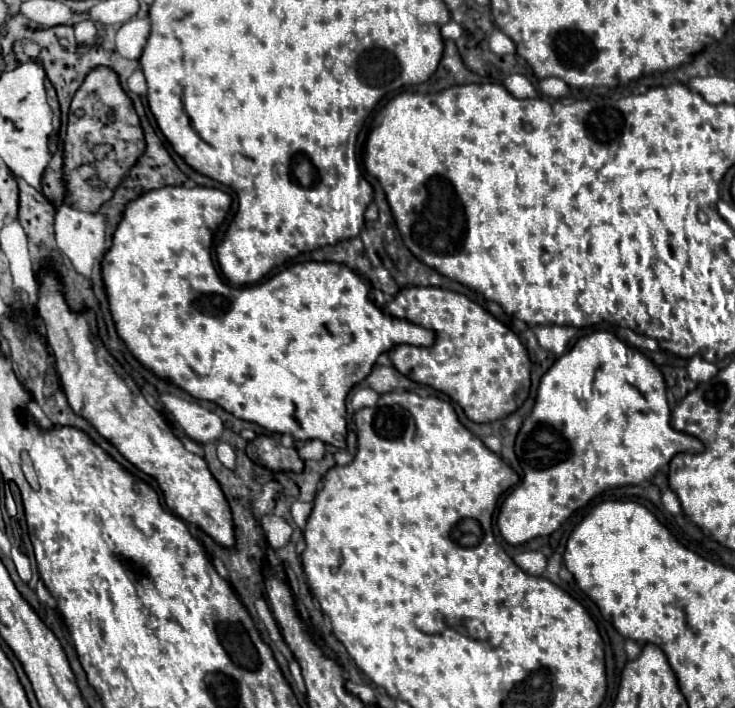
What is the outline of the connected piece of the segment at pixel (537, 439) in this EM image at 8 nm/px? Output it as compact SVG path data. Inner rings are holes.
M609 331L581 337L569 353L559 357L541 377L533 411L517 433L515 455L523 469L523 481L507 495L499 509L497 527L503 539L509 545L523 545L533 537L551 535L571 513L585 507L599 493L653 479L677 453L701 453L705 447L699 439L671 427L665 391L661 371L639 349L629 347Z

